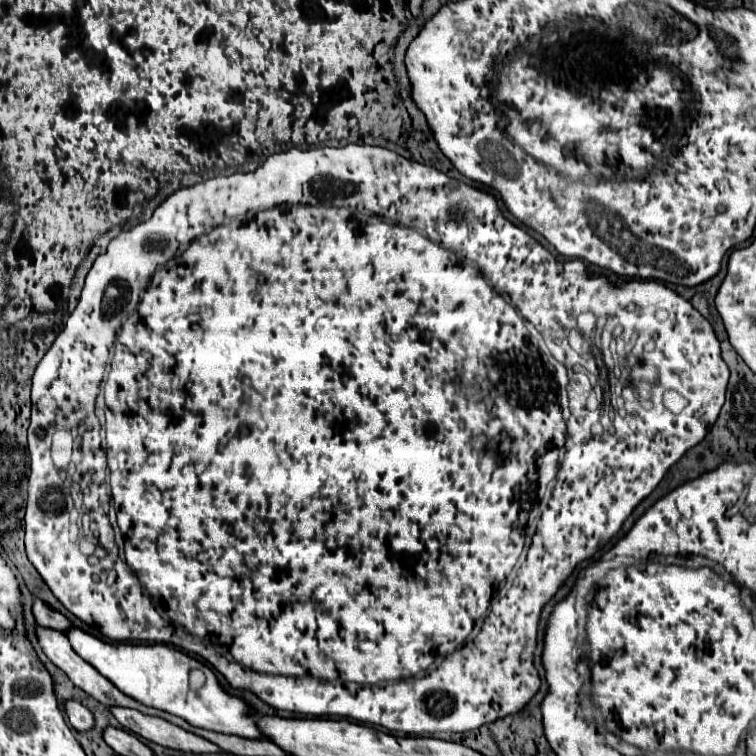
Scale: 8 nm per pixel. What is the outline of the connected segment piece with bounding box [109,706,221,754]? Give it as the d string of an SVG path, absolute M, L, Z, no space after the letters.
M111 706L109 708L111 714L119 720L119 724L137 734L143 736L151 742L157 742L165 748L173 748L173 750L183 750L183 752L193 752L193 754L215 754L221 752L217 746L213 746L209 740L195 736L191 732L185 732L183 728L163 720L163 718L155 718L155 716L145 716L137 710L131 708L117 708Z

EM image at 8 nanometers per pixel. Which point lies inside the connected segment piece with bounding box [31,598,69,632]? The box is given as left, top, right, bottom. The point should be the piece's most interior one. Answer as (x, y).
(44, 615)

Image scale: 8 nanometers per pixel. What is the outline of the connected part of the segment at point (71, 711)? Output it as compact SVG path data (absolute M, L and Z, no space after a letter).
M67 700L67 702L63 704L63 710L65 710L65 714L67 714L69 724L71 724L75 730L83 732L83 730L89 730L89 728L93 726L93 714L91 714L83 704L79 704L79 702L75 702L75 700Z

